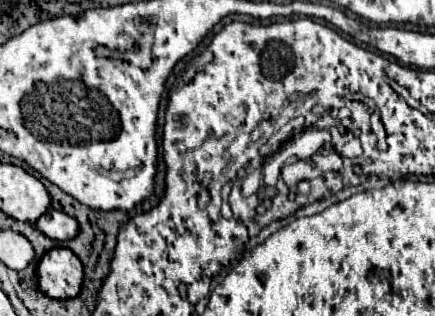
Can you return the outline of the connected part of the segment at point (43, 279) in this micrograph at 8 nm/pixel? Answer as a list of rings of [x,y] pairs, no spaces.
[[[66,247],[50,249],[38,263],[38,283],[52,299],[72,299],[84,281],[82,261]]]

